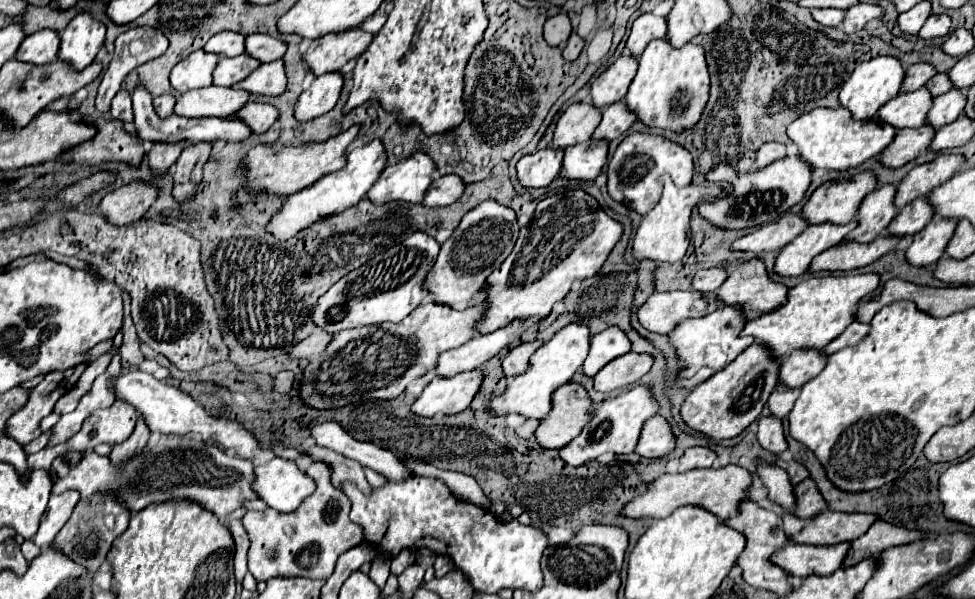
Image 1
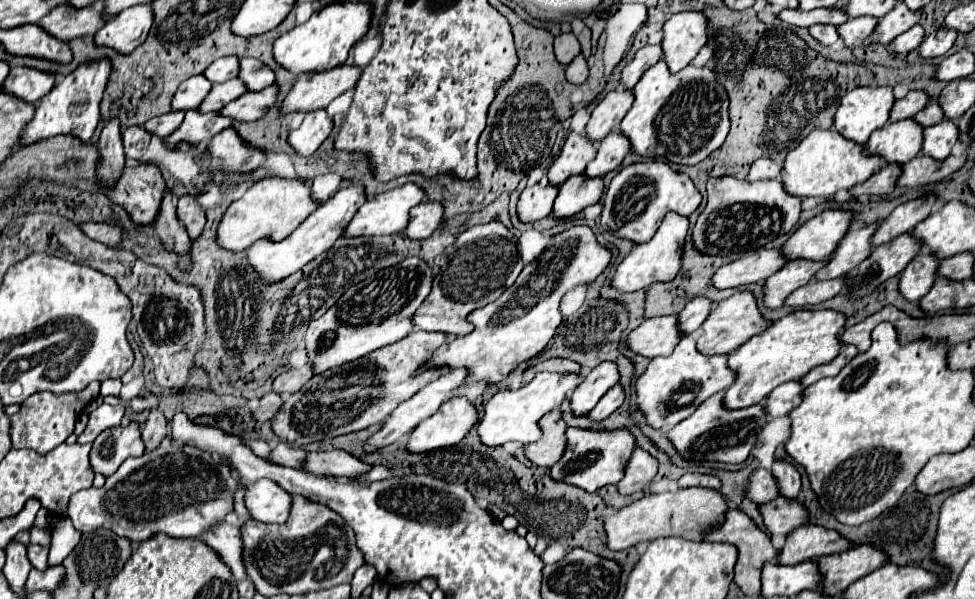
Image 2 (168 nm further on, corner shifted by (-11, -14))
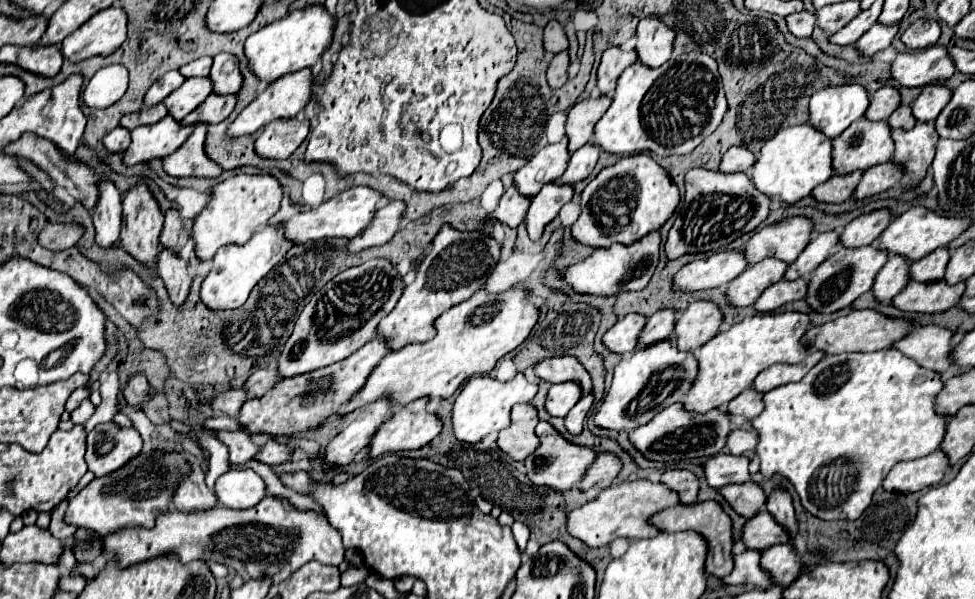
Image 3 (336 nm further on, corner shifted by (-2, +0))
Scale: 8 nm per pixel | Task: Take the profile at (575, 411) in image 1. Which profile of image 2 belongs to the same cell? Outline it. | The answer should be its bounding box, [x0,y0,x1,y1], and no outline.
[524,410,566,468]

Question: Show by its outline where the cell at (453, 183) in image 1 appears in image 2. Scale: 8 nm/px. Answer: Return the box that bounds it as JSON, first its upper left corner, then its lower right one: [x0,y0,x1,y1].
[402,202,442,240]

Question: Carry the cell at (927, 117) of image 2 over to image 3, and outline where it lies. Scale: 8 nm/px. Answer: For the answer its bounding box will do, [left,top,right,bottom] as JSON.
[889,106,917,128]

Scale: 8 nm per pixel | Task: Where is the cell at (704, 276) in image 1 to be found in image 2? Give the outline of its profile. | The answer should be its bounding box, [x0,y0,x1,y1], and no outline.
[678,298,712,336]

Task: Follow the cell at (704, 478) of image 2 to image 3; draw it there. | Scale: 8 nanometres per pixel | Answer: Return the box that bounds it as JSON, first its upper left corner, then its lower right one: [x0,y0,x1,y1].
[661,470,699,504]

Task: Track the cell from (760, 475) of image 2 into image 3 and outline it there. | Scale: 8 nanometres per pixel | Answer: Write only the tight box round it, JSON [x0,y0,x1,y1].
[705,454,751,488]

